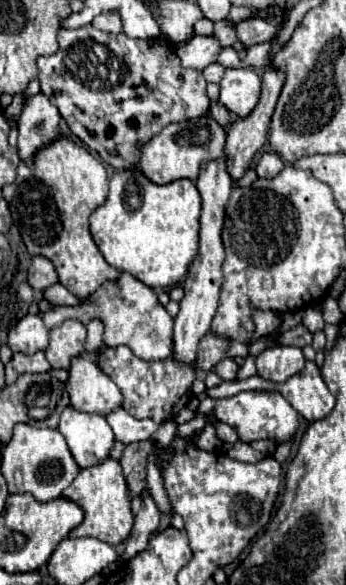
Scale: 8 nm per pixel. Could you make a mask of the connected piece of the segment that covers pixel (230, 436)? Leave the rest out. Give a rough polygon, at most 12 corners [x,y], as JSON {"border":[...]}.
{"border":[[215,422],[215,434],[223,442],[239,440],[229,424]]}

